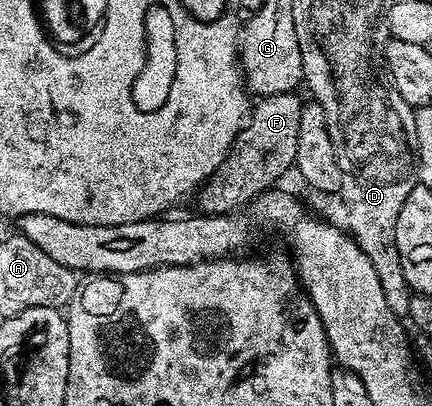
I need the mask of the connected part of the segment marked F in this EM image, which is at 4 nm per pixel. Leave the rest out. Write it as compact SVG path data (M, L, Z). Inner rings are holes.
M296 92L276 93L252 102L247 120L233 140L228 155L208 181L197 190L195 202L202 214L233 215L245 204L256 202L288 169L294 168L299 143L299 115L303 104Z

